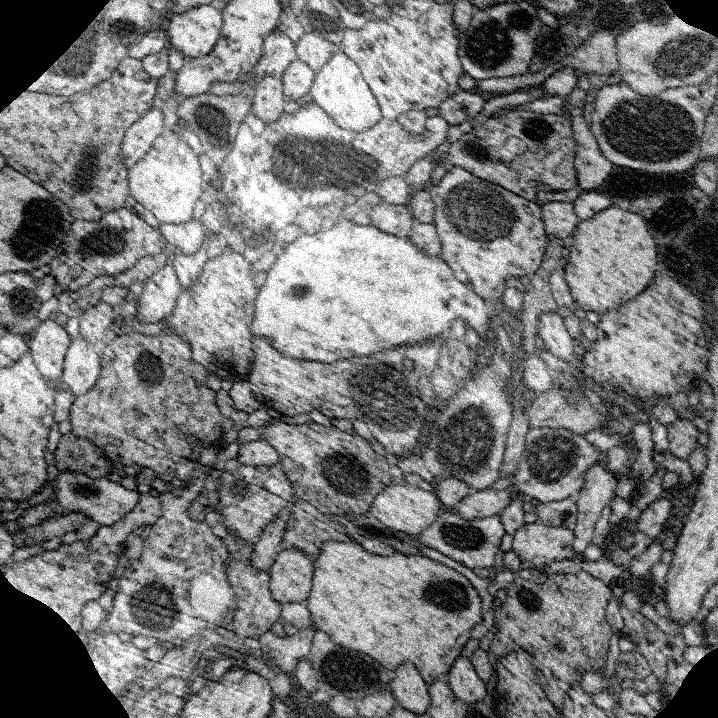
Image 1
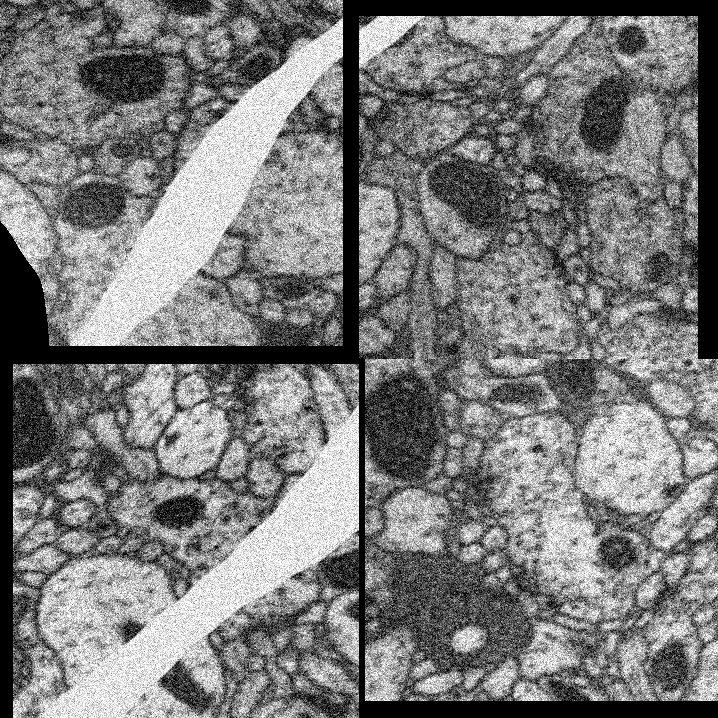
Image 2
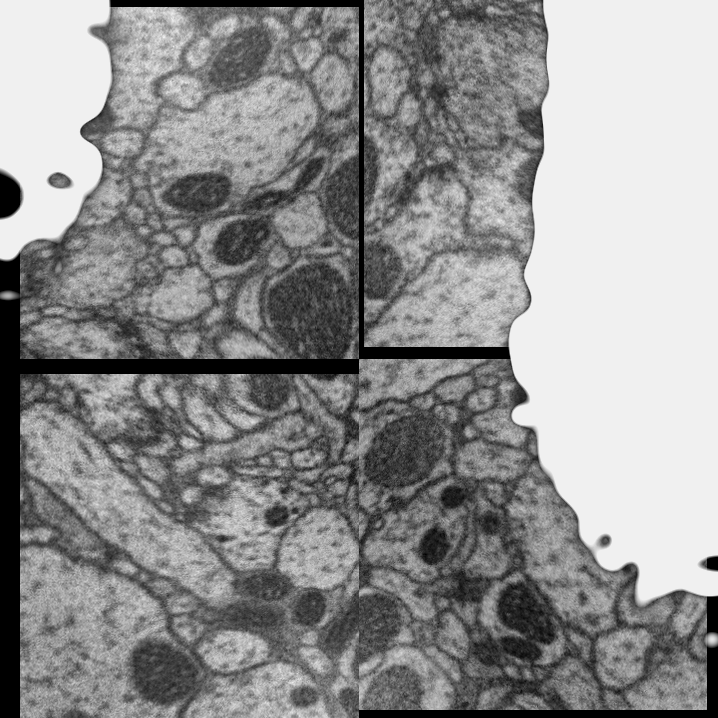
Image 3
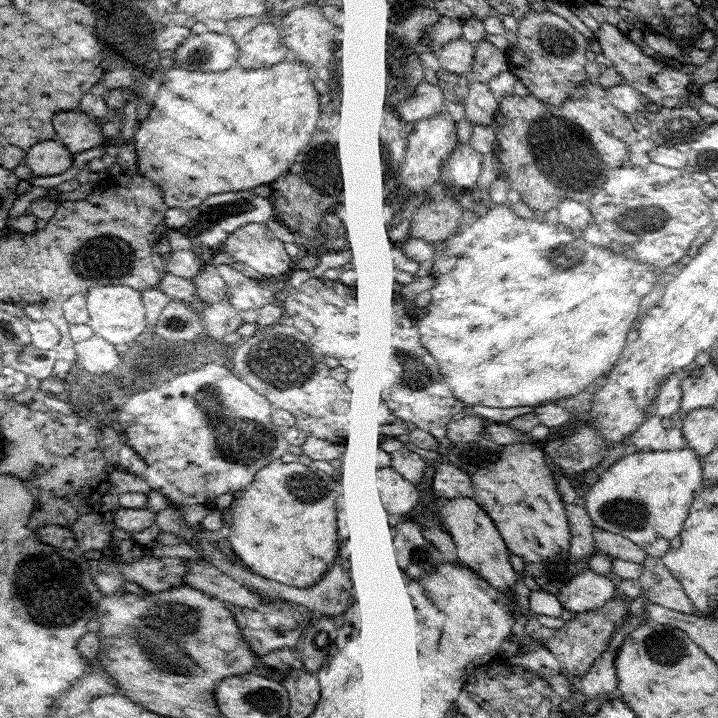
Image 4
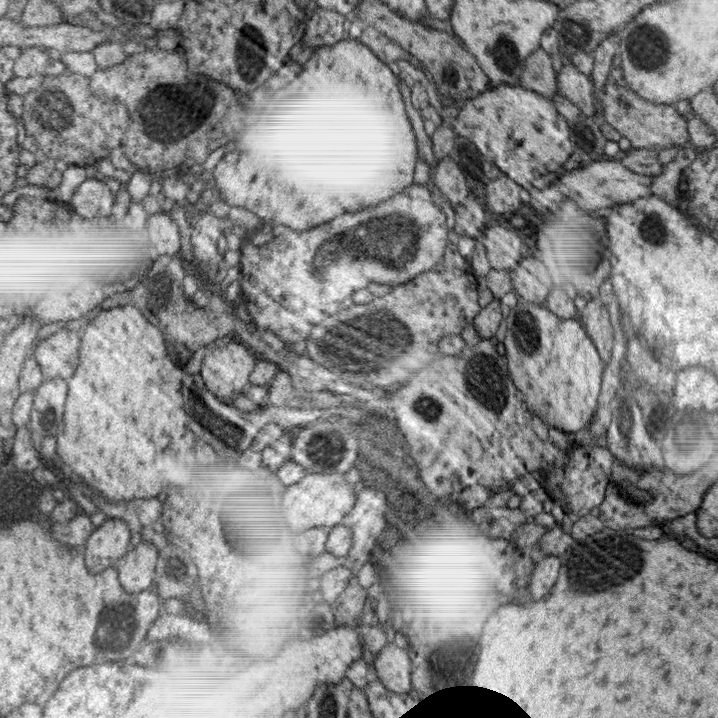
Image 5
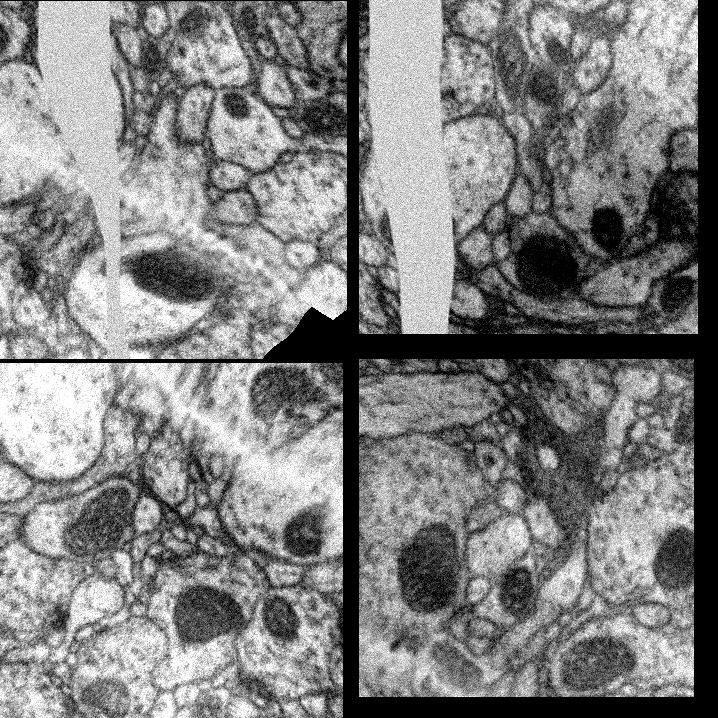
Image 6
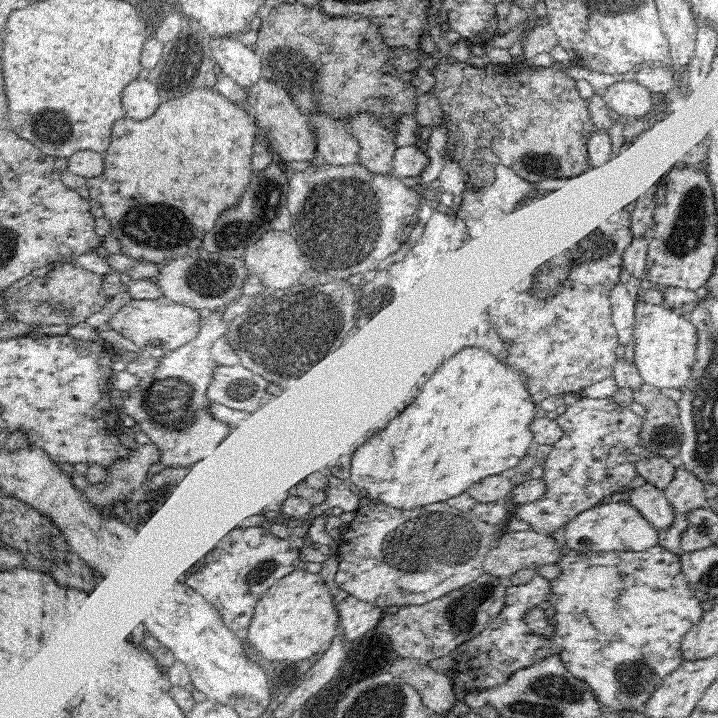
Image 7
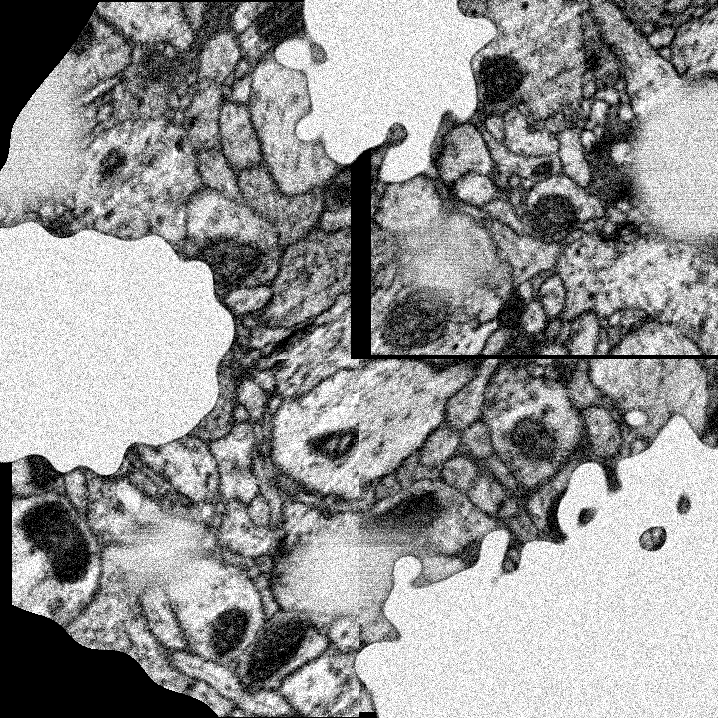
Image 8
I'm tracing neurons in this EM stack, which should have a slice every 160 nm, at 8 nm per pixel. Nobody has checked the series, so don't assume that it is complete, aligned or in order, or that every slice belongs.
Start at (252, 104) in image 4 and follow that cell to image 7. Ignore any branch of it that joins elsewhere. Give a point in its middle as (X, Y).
(161, 183)

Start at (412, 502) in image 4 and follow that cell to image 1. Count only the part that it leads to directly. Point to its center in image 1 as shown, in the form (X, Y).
(560, 217)

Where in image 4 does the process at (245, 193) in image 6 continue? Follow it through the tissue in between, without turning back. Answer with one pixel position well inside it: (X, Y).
(704, 430)

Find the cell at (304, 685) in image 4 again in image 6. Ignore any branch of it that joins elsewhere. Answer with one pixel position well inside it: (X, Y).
(590, 71)

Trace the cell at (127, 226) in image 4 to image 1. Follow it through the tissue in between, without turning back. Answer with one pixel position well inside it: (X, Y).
(560, 622)

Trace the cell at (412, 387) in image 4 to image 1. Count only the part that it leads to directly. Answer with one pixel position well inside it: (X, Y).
(378, 393)

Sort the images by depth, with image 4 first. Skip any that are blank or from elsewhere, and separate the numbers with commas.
4, 5, 6, 2, 8, 1, 3, 7

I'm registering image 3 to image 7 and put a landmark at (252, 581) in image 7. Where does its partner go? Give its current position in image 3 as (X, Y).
(266, 529)

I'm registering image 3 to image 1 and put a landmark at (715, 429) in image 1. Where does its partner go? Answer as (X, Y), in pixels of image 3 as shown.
(144, 491)

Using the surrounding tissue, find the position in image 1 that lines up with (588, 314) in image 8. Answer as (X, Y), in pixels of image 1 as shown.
(550, 340)

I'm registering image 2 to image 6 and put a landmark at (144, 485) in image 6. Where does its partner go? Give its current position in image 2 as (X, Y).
(444, 154)

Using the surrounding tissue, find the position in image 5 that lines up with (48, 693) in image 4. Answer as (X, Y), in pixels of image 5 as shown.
(698, 562)

